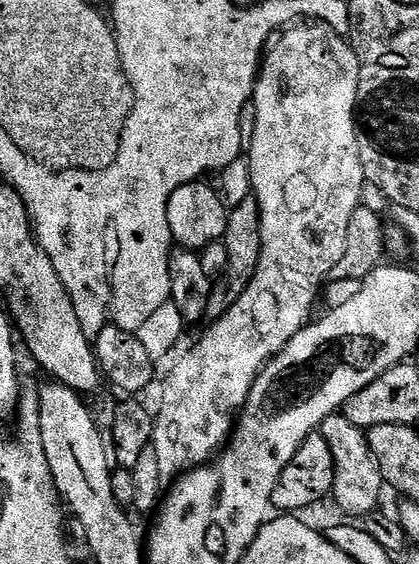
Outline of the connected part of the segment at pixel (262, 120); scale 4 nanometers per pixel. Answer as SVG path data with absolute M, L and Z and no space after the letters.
M299 22L283 31L277 38L271 39L262 57L258 69L258 80L254 83L252 109L254 108L254 129L248 132L248 159L250 162L250 191L254 201L260 206L260 264L256 266L256 274L252 282L236 298L236 302L219 320L209 325L210 329L198 340L195 348L190 348L174 364L174 369L166 376L162 384L162 401L158 404L158 412L154 416L154 438L152 447L156 454L158 475L163 481L170 482L214 459L216 453L225 445L235 419L241 412L256 378L262 372L262 367L281 348L288 346L293 336L311 323L310 311L318 300L318 291L326 279L331 279L334 267L344 258L344 250L348 246L348 222L352 222L352 214L363 203L362 187L367 187L368 181L360 166L360 146L358 145L358 127L354 125L354 114L359 107L358 87L360 86L360 62L354 52L354 46L343 33L332 30L327 24L317 22Z

